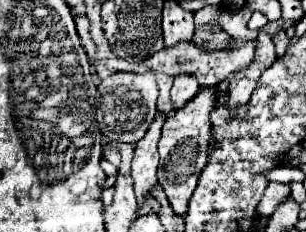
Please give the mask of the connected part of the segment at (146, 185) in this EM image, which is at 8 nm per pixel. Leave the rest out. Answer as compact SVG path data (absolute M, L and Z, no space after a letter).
M158 114L148 128L148 134L136 144L134 158L132 158L132 178L134 178L134 194L138 206L144 206L146 198L150 196L154 184L158 182L158 138L160 128L164 124L164 116Z

